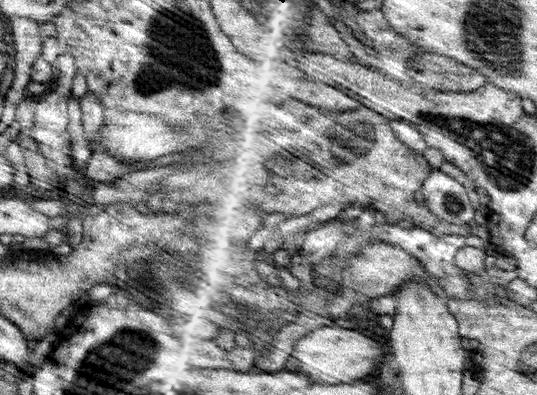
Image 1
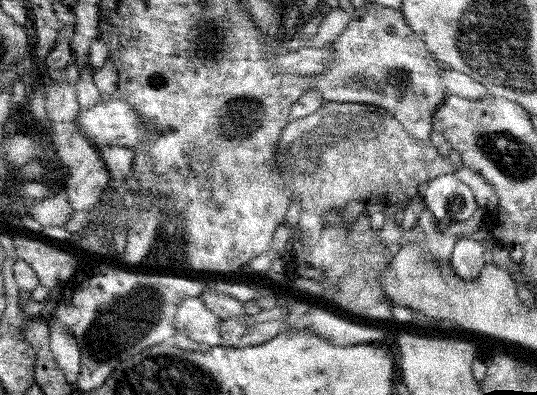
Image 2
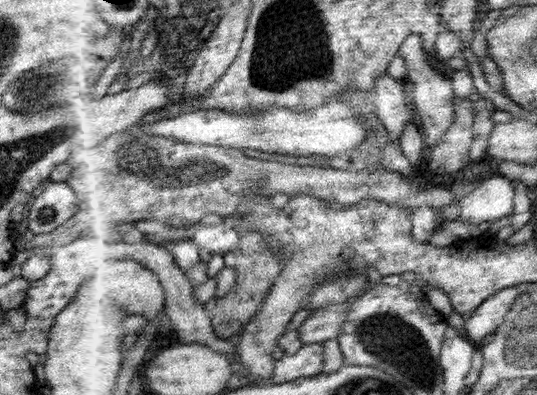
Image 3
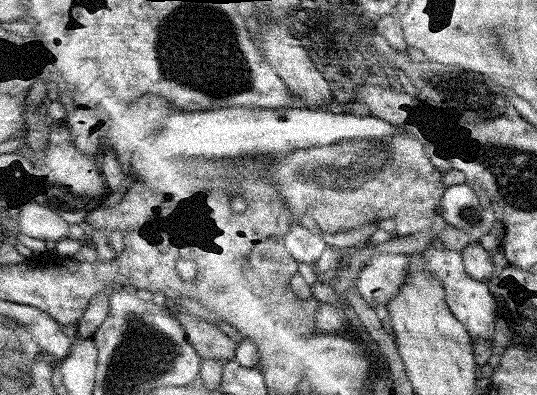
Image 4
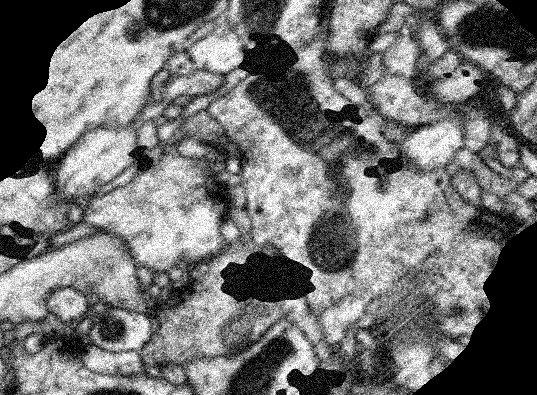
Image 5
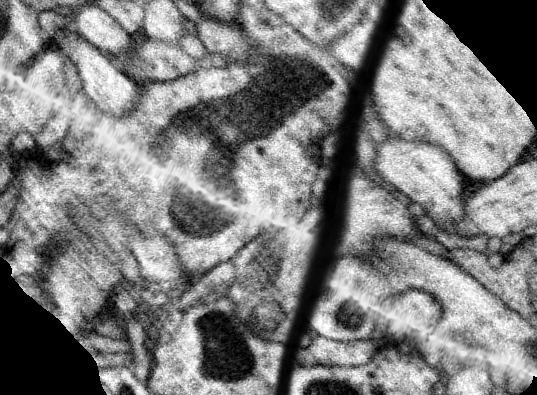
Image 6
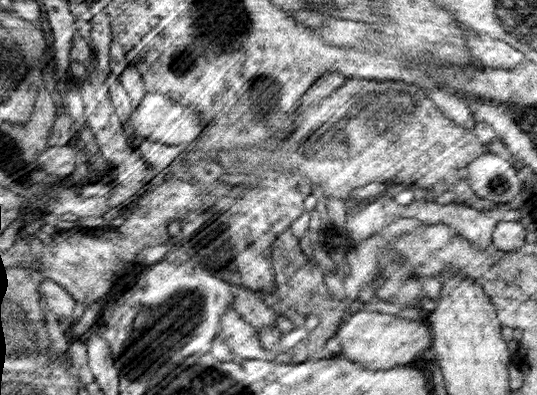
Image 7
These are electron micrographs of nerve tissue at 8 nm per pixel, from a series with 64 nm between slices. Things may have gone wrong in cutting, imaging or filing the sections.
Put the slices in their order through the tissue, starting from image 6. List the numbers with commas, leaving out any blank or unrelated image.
6, 5, 2, 7, 1, 3, 4

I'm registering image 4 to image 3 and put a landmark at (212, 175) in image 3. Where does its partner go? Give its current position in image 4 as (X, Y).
(303, 179)

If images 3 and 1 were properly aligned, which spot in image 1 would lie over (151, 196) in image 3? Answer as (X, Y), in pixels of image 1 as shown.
(343, 187)

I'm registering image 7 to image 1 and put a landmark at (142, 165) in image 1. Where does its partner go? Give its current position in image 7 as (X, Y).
(187, 145)

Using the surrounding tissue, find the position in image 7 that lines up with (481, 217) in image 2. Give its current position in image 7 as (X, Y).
(524, 201)

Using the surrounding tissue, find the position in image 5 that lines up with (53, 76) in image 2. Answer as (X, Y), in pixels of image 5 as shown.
(501, 143)

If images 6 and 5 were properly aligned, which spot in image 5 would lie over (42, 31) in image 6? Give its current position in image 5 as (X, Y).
(508, 104)

